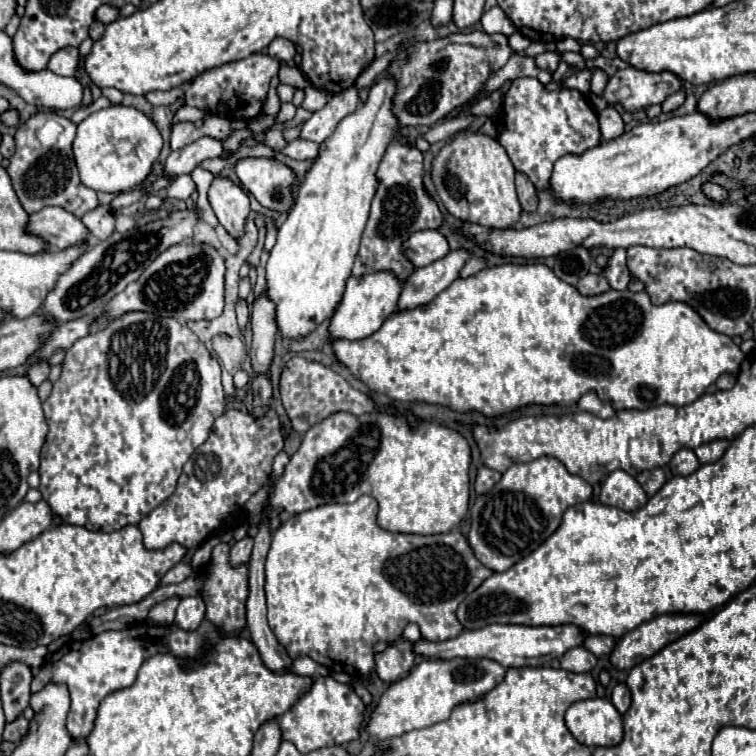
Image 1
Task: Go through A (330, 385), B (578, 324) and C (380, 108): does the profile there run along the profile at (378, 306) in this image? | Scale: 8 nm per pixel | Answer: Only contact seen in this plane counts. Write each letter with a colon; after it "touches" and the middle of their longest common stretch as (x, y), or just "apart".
A: apart
B: touches (365, 336)
C: touches (344, 289)

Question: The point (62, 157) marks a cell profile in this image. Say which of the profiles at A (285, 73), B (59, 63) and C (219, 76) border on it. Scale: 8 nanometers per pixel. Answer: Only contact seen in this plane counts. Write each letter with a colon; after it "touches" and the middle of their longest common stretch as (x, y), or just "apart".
A: apart
B: apart
C: apart

